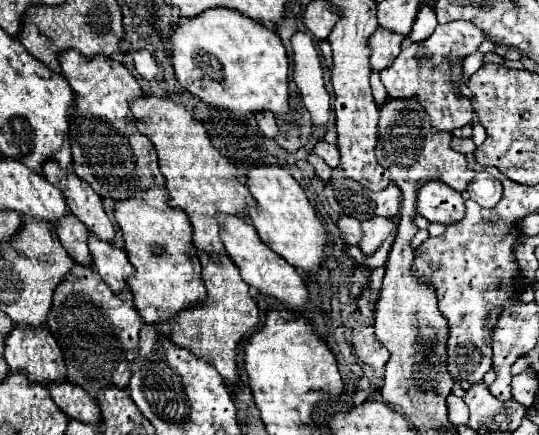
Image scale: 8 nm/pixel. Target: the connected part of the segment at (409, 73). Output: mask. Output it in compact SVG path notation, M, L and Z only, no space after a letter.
M450 21L448 25L438 25L436 31L432 33L432 37L428 37L426 41L422 43L412 43L408 41L398 59L380 73L380 79L388 91L388 97L390 99L416 99L424 111L428 113L430 117L430 125L434 131L446 131L446 133L452 133L456 127L464 127L472 121L472 103L466 99L466 97L456 97L454 95L454 89L452 89L452 65L456 59L460 57L466 57L470 53L474 53L478 49L478 45L486 39L486 35L470 21Z

